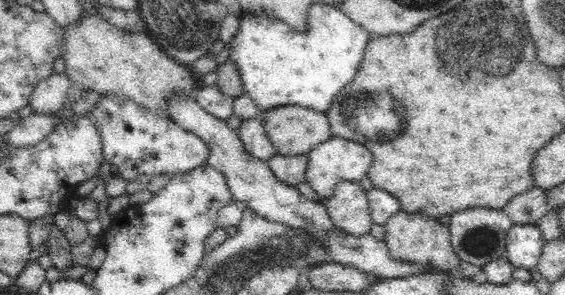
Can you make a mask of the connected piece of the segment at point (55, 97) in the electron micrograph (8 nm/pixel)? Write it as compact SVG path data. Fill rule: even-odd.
M52 73L40 81L30 96L29 106L35 114L55 114L65 104L69 89L75 83L64 74Z

